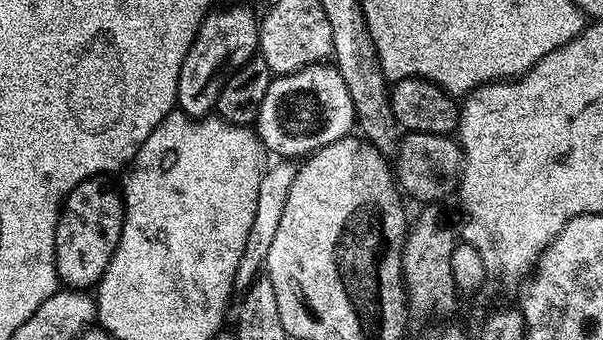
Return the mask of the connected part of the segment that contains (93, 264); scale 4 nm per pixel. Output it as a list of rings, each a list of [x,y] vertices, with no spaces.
[[[102,176],[84,180],[66,197],[58,216],[54,255],[59,279],[67,287],[83,292],[97,287],[118,247],[125,215],[119,187]]]

